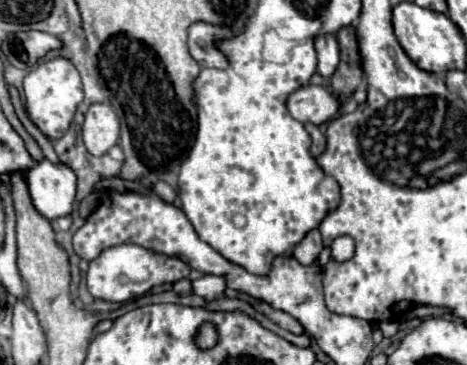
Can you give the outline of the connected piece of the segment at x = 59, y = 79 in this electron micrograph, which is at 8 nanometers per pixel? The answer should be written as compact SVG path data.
M54 58L48 62L40 62L34 70L28 72L24 78L24 98L26 98L26 112L30 120L48 136L48 138L60 138L74 118L76 106L82 102L82 82L80 74L74 68L72 62L64 58Z

